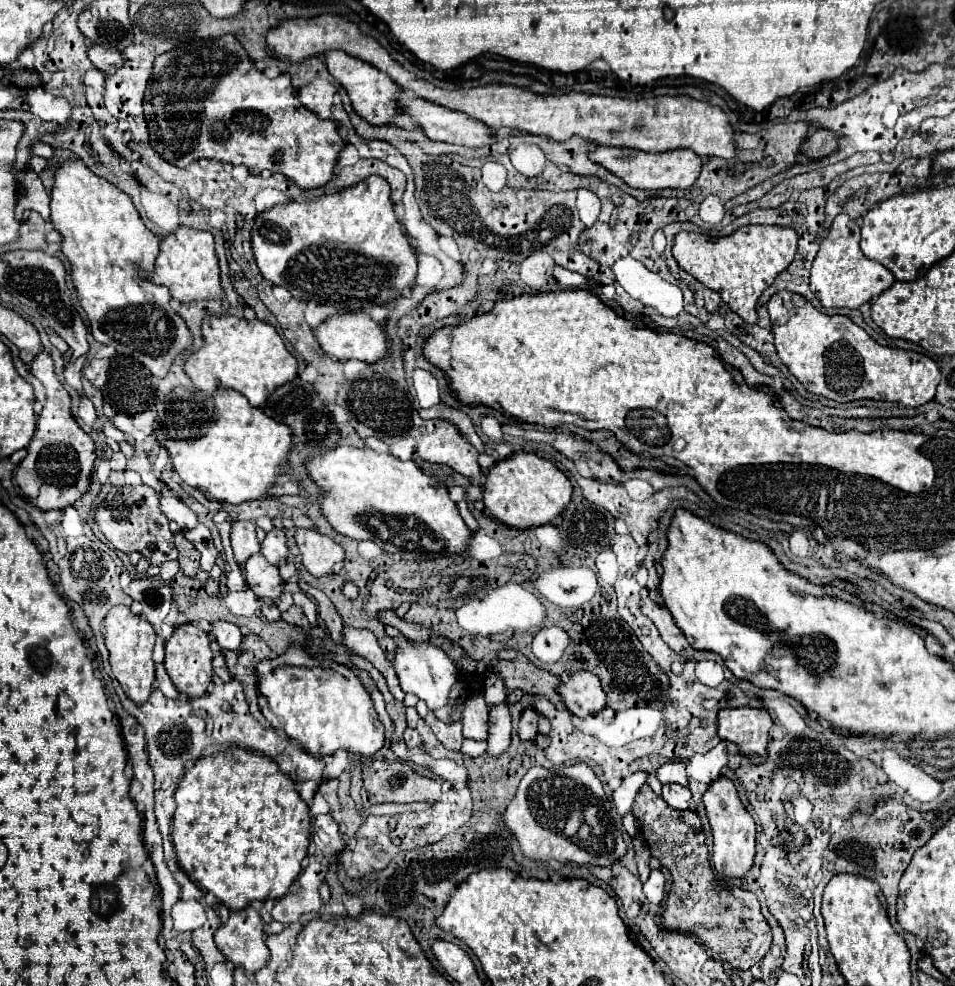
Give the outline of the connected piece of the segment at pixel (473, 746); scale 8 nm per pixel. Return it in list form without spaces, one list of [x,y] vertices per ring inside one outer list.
[[[465,739],[463,741],[463,747],[461,747],[461,753],[465,755],[483,755],[487,751],[487,741],[475,741],[475,739]]]

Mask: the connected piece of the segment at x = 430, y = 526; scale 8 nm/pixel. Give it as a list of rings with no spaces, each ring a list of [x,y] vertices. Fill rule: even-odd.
[[[339,445],[321,455],[305,459],[307,475],[321,487],[323,499],[319,503],[321,515],[329,525],[351,539],[373,541],[385,553],[397,553],[403,559],[441,559],[459,551],[465,551],[469,537],[473,535],[465,521],[459,517],[457,505],[449,499],[449,493],[443,485],[425,475],[413,461],[401,461],[391,453],[375,453],[369,447],[355,449],[349,445]]]

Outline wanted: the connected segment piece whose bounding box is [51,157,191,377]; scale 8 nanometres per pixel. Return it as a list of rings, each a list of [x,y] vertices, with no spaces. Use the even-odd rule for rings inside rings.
[[[69,157],[69,159],[67,159],[63,165],[59,165],[57,171],[55,171],[55,183],[53,183],[53,191],[51,191],[51,223],[53,223],[53,229],[61,233],[61,251],[63,251],[63,255],[65,255],[65,257],[69,259],[69,263],[71,263],[71,279],[73,279],[73,285],[75,285],[75,291],[77,291],[77,297],[79,297],[79,305],[81,305],[83,311],[87,313],[89,327],[91,327],[91,335],[95,337],[95,341],[105,343],[105,345],[113,345],[119,353],[131,355],[133,359],[141,361],[153,375],[165,377],[167,371],[169,371],[169,367],[171,367],[171,363],[173,363],[173,359],[175,359],[175,355],[177,355],[177,353],[183,353],[183,351],[187,351],[187,349],[191,347],[191,337],[189,337],[189,331],[187,331],[187,327],[185,327],[185,321],[183,321],[183,319],[171,309],[171,305],[169,305],[169,299],[171,299],[169,289],[167,289],[167,287],[161,287],[161,285],[155,285],[155,283],[151,283],[151,281],[145,281],[145,279],[141,279],[139,273],[137,273],[139,267],[143,267],[145,271],[149,271],[149,269],[153,267],[153,263],[155,263],[155,259],[157,259],[157,253],[159,253],[159,239],[145,227],[143,219],[139,217],[139,213],[137,213],[137,209],[135,209],[135,205],[133,205],[133,201],[131,201],[131,197],[129,197],[127,193],[123,193],[121,189],[117,189],[113,183],[107,183],[107,179],[93,175],[93,171],[89,171],[89,169],[85,167],[85,163],[83,163],[79,157]]]

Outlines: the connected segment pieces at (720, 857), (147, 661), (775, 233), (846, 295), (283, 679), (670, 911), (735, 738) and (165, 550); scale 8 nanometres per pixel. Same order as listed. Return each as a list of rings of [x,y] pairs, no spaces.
[[[721,775],[717,781],[709,785],[709,789],[703,793],[703,803],[707,809],[707,819],[711,823],[713,831],[713,863],[719,875],[727,877],[743,877],[755,857],[755,821],[743,807],[737,789],[733,781],[725,775]]]
[[[113,607],[107,617],[103,619],[103,637],[105,637],[105,647],[109,651],[109,663],[113,677],[121,683],[123,691],[127,697],[135,703],[145,703],[149,699],[149,693],[153,691],[153,681],[155,681],[155,663],[151,659],[153,647],[155,647],[155,629],[147,619],[141,615],[131,613],[129,607]]]
[[[745,225],[727,237],[707,237],[681,231],[673,243],[679,267],[699,283],[717,291],[721,299],[747,323],[757,323],[757,301],[761,293],[785,271],[797,253],[797,233],[779,225]]]
[[[837,215],[829,235],[823,239],[817,257],[813,259],[811,267],[811,291],[821,301],[823,307],[847,307],[847,309],[859,309],[863,303],[875,299],[885,289],[889,289],[895,281],[889,269],[885,269],[881,263],[871,261],[863,255],[859,249],[861,231],[859,225],[849,215]]]
[[[293,643],[289,649],[269,661],[259,661],[253,665],[257,675],[257,691],[259,691],[259,709],[273,729],[283,729],[291,739],[295,739],[307,753],[315,757],[333,755],[339,749],[345,749],[355,755],[371,757],[375,755],[385,741],[385,727],[373,707],[371,695],[365,691],[361,679],[341,663],[311,657],[301,645]]]
[[[649,785],[637,793],[633,811],[641,821],[641,833],[651,849],[651,857],[657,857],[673,877],[661,917],[663,927],[693,935],[701,945],[711,949],[713,959],[727,961],[735,969],[749,969],[761,961],[771,947],[771,927],[761,915],[755,893],[735,885],[719,885],[697,813],[691,809],[671,809]]]
[[[725,707],[717,715],[717,735],[737,743],[739,751],[751,759],[767,755],[771,725],[771,715],[755,707]]]
[[[147,485],[113,487],[107,493],[105,501],[93,511],[93,519],[117,551],[139,551],[155,567],[159,567],[163,561],[177,559],[177,549],[173,543],[173,533],[169,531],[169,521],[159,511],[159,495]]]

